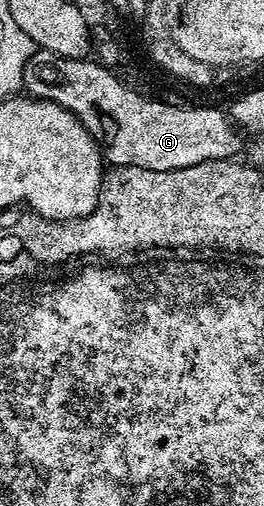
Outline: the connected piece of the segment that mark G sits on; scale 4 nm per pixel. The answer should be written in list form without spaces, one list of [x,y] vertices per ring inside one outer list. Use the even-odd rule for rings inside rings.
[[[34,50],[21,81],[32,98],[63,105],[72,113],[97,142],[104,162],[113,167],[174,171],[216,159],[233,159],[243,151],[242,132],[226,112],[224,115],[217,107],[180,107],[177,103],[148,99],[140,95],[138,88],[121,83],[115,73],[89,57],[72,59]]]

